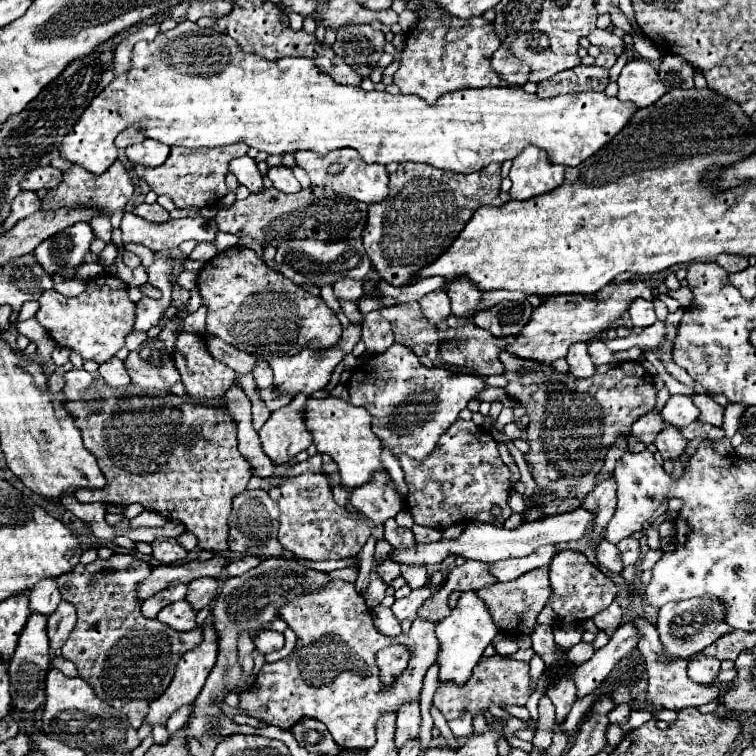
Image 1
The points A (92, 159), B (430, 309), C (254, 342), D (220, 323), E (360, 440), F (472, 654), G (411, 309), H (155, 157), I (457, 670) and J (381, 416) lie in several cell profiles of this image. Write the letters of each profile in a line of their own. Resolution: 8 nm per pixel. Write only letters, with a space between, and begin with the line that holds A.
A
B
C D
E
F I
G
H
J

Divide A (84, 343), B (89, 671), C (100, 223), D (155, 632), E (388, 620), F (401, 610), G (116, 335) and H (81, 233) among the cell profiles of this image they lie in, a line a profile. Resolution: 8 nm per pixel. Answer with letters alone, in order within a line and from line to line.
A G
B D
C
E
F
H

